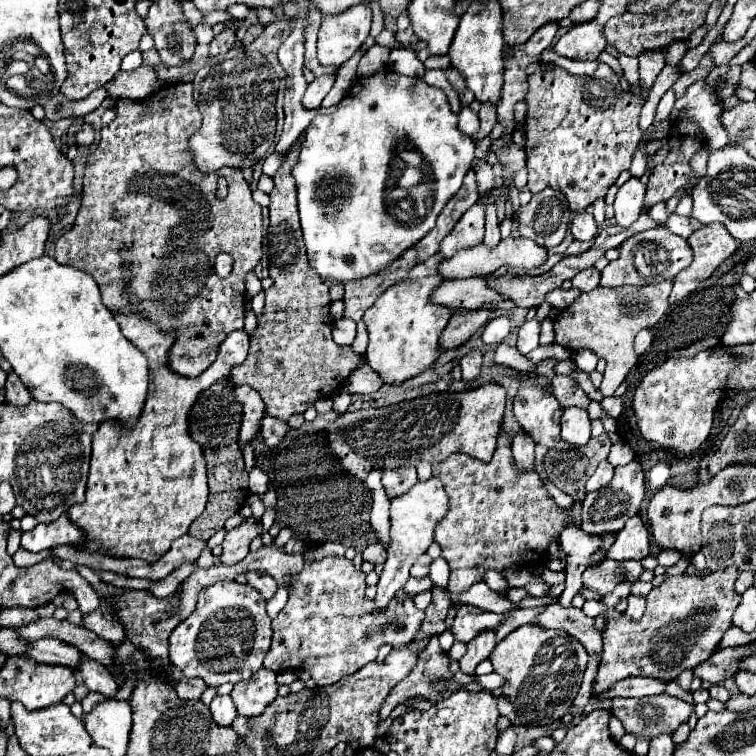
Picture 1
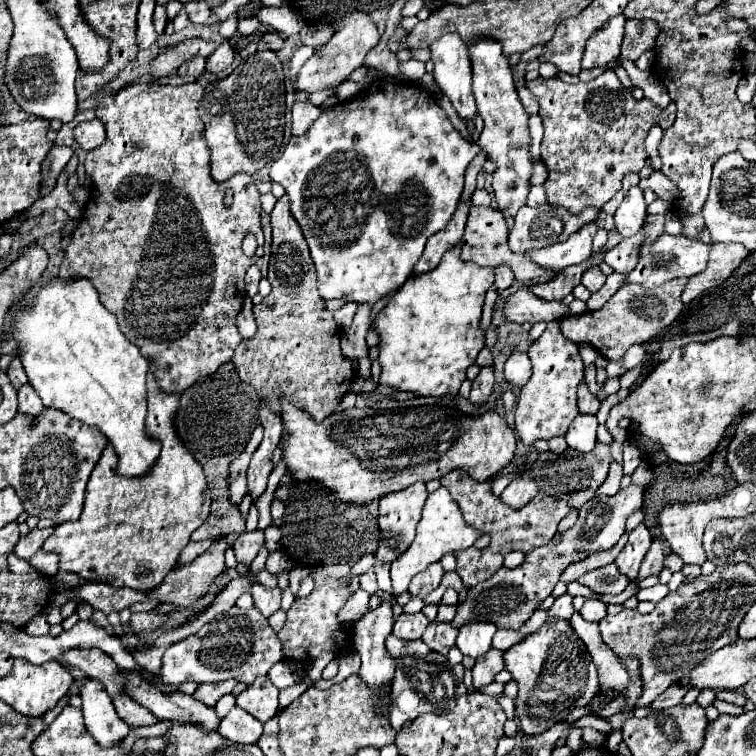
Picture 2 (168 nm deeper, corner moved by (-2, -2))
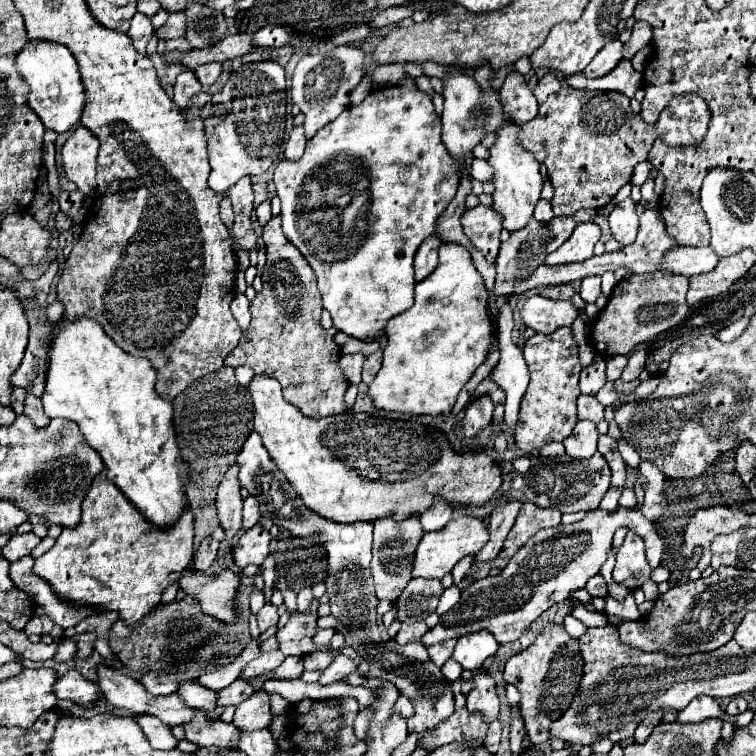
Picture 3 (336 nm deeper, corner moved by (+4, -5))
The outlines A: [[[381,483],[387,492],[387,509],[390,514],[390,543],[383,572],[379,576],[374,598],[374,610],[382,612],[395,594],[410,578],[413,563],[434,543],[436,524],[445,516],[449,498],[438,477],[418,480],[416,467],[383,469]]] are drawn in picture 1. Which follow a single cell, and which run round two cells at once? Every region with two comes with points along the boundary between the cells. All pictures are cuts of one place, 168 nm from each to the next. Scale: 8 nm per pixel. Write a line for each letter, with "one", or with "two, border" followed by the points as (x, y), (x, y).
A: two, border (418, 480), (405, 492), (387, 499)

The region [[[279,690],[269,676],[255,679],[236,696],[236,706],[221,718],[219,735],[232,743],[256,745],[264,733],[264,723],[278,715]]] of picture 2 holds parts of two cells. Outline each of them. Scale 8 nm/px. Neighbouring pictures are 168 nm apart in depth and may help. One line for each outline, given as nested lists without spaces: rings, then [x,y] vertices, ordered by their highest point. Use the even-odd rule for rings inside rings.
[[[260,676],[236,696],[236,707],[247,711],[260,723],[265,723],[280,711],[279,690],[269,676]]]
[[[233,706],[225,717],[221,718],[219,735],[232,743],[256,745],[264,733],[264,723],[260,723],[247,711]]]

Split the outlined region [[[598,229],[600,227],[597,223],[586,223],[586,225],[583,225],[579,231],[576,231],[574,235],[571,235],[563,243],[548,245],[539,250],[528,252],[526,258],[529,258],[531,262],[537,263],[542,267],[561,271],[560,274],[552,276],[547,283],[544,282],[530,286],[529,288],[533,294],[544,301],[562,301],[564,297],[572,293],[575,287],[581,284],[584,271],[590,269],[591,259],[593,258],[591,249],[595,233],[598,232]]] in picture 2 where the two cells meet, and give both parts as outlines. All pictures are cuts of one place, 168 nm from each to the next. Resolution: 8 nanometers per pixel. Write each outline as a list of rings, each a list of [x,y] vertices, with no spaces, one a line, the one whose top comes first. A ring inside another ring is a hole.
[[[586,223],[563,243],[548,245],[539,250],[528,252],[526,258],[542,267],[560,271],[566,267],[583,263],[585,260],[593,258],[591,249],[598,229],[600,227],[597,223]]]
[[[591,259],[566,267],[560,274],[552,276],[547,283],[533,284],[529,288],[533,294],[544,301],[562,301],[581,284],[583,273],[586,269],[590,269],[590,263],[592,263]]]

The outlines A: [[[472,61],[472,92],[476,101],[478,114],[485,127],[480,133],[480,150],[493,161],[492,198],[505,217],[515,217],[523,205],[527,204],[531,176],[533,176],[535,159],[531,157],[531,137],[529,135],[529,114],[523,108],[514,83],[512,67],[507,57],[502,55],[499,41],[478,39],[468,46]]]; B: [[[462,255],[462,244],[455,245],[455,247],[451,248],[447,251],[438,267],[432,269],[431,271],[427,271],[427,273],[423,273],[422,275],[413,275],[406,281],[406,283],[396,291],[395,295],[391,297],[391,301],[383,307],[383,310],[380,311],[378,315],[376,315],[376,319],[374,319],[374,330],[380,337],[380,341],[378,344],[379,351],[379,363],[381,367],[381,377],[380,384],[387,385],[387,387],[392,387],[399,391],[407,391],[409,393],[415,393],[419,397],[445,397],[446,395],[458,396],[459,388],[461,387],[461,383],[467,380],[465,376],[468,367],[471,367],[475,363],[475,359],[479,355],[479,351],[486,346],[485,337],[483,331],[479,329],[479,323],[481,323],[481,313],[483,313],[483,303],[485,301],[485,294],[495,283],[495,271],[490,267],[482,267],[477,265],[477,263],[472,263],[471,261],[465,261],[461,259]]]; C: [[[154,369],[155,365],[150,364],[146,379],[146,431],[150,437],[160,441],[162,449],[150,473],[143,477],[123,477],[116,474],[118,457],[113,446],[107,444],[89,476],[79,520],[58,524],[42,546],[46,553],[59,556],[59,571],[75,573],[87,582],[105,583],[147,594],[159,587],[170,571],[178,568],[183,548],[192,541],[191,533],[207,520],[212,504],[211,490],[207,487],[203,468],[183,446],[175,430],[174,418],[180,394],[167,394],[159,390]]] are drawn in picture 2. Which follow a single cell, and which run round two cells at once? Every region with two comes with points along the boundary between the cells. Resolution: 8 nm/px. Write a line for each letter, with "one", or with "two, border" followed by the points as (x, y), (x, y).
A: one
B: one
C: one

